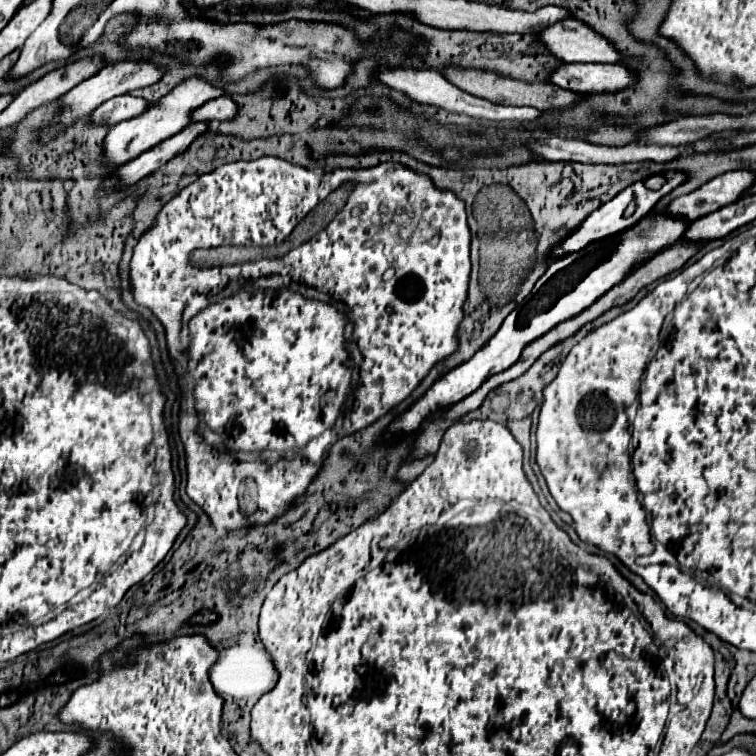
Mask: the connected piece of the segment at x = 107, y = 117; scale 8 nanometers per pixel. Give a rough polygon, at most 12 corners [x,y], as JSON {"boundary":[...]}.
{"boundary":[[119,95],[101,103],[93,123],[117,125],[141,115],[149,103]]}

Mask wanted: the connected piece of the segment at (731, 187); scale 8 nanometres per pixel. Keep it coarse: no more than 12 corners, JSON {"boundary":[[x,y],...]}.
{"boundary":[[729,171],[673,199],[665,215],[693,223],[735,203],[753,171]]}

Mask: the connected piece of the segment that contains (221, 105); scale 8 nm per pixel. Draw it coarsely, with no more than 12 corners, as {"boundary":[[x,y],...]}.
{"boundary":[[217,97],[193,111],[193,121],[221,121],[237,115],[231,97]]}

